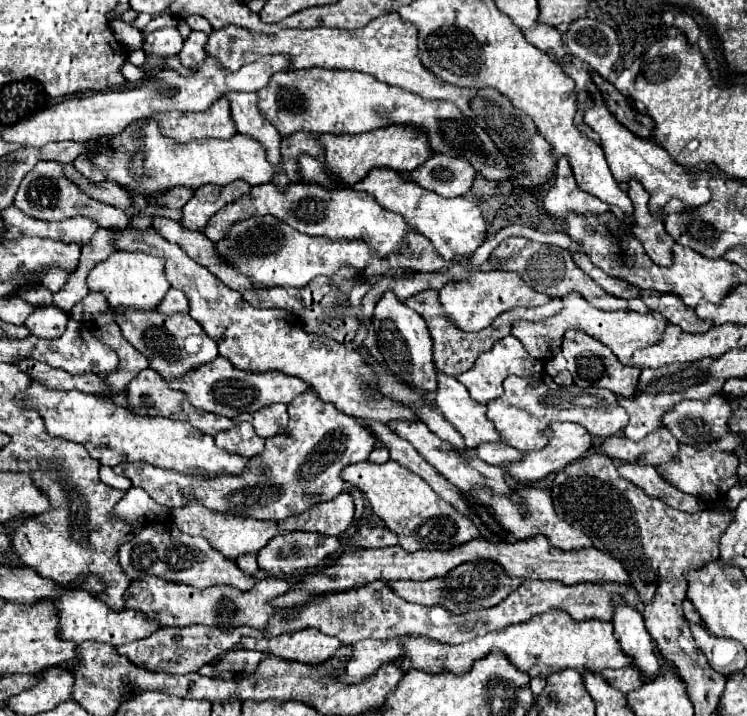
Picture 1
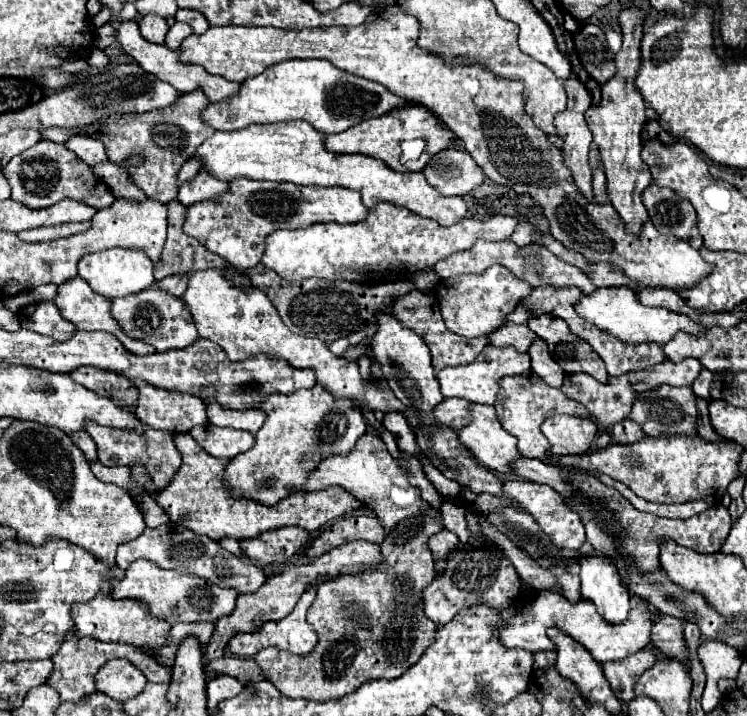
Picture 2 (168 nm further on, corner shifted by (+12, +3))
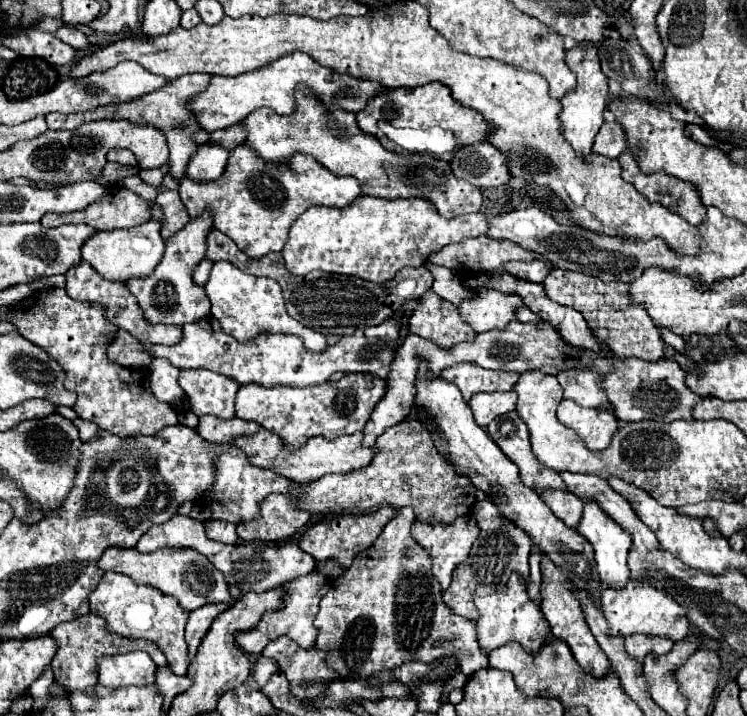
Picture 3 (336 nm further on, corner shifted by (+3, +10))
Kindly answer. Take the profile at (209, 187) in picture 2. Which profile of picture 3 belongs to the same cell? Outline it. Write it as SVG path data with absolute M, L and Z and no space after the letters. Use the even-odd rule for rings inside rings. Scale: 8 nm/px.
M201 145L187 165L187 177L197 183L209 183L223 175L229 151L219 145Z

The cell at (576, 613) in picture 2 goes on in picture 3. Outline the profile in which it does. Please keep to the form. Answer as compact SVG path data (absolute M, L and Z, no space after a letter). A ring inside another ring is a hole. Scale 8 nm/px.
M629 579L629 587L625 589L603 589L601 591L603 615L609 625L611 637L627 637L627 635L647 635L647 637L667 637L671 641L681 641L689 633L689 621L685 607L679 607L675 599L669 599L663 591L651 587L647 581L635 583Z

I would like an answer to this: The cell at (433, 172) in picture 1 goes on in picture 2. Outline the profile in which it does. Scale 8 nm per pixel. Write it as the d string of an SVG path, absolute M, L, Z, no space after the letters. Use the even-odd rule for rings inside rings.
M464 148L438 152L424 168L428 182L444 196L464 196L484 182L484 172Z

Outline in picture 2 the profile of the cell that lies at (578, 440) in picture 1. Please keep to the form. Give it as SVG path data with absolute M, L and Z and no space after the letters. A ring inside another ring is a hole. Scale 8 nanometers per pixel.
M556 414L542 424L542 432L550 442L548 454L568 456L588 452L598 434L598 426L592 418Z

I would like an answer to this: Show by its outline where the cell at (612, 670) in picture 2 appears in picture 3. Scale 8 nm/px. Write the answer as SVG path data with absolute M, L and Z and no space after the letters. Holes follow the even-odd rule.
M625 637L625 651L639 663L643 665L643 659L649 653L655 655L665 655L673 647L673 641L661 639L661 637Z

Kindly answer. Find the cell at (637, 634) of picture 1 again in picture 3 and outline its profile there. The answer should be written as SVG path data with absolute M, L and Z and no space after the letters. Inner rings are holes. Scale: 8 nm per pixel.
M585 501L585 521L581 521L581 529L577 529L593 547L595 551L595 563L597 563L597 573L601 579L603 587L613 587L613 589L623 589L629 583L629 567L627 567L627 551L629 551L629 533L625 533L621 527L613 525L593 501Z

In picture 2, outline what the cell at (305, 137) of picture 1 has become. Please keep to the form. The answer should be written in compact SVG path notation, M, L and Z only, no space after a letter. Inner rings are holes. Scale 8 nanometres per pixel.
M296 120L296 122L278 122L278 124L252 124L242 130L234 132L214 132L210 140L206 140L198 150L196 156L202 158L202 168L208 168L216 178L228 182L234 178L252 178L252 180L274 180L274 182L294 182L300 186L316 184L316 186L342 186L358 190L362 196L362 202L366 208L378 204L378 202L390 202L396 206L404 206L412 210L414 214L420 214L424 218L436 220L440 226L452 226L460 222L466 216L466 202L458 196L442 196L436 192L422 172L394 172L384 162L376 158L368 158L364 154L334 154L328 152L324 146L326 134L318 132L312 124Z

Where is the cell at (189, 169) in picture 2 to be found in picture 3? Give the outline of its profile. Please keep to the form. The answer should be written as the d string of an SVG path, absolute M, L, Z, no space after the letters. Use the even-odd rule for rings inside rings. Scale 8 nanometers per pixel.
M241 123L233 125L233 129L225 129L225 131L209 133L209 143L213 143L213 145L221 145L221 147L225 147L227 151L235 149L237 145L241 145L243 139L245 139L245 131L241 129Z

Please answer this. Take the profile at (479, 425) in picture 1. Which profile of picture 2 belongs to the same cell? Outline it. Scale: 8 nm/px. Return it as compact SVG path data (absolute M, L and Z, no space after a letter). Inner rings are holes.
M472 404L472 424L468 424L466 428L458 430L458 438L460 442L476 456L476 460L480 464L484 464L486 468L492 468L500 474L516 474L512 472L512 460L516 460L516 456L520 456L518 448L516 448L516 438L506 432L500 424L500 420L496 420L496 410L494 406L482 406L482 404Z

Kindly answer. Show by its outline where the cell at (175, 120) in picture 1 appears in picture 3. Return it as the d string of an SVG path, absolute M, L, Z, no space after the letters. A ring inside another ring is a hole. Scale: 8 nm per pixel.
M207 73L183 75L183 77L177 77L177 79L169 81L169 85L165 85L165 89L159 89L157 93L151 93L149 97L139 97L137 101L127 101L127 103L113 105L113 107L97 107L97 109L91 109L91 111L85 111L85 113L73 113L73 115L47 113L45 121L47 121L49 129L77 129L83 123L99 121L99 119L125 119L125 121L135 123L135 125L153 125L165 135L167 145L169 145L169 153L171 153L171 157L169 157L169 175L173 179L181 181L185 177L185 173L187 173L189 159L199 149L199 145L195 143L193 135L203 131L203 127L199 125L197 117L189 111L187 105L189 105L189 101L193 97L201 95L207 89L209 81L211 81L211 75L207 75Z

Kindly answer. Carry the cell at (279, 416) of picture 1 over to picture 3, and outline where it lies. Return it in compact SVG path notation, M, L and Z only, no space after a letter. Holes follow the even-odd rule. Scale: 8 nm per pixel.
M193 369L189 373L181 371L179 375L179 385L185 389L185 395L189 399L191 411L195 415L215 415L219 419L231 419L235 417L235 395L233 395L233 387L239 387L235 381L229 381L229 377L221 377L213 371L205 371L205 369Z

